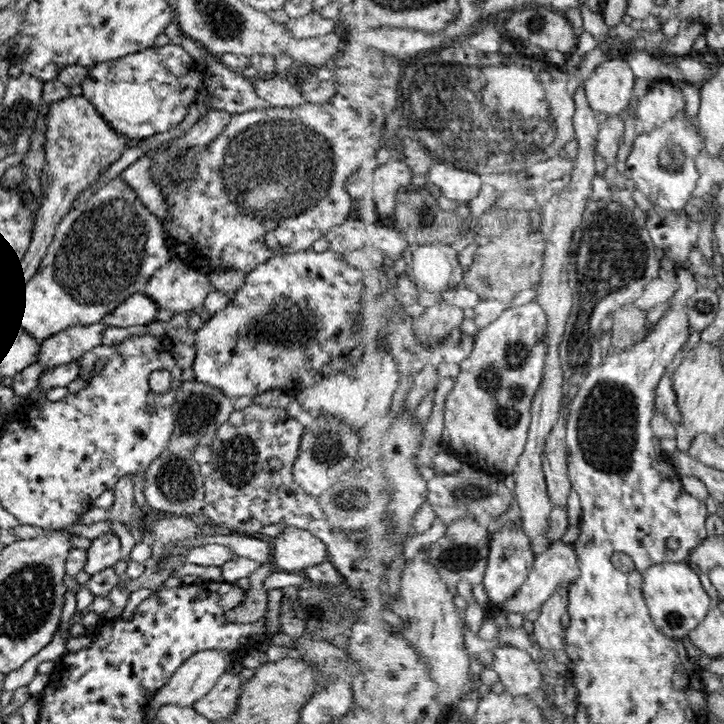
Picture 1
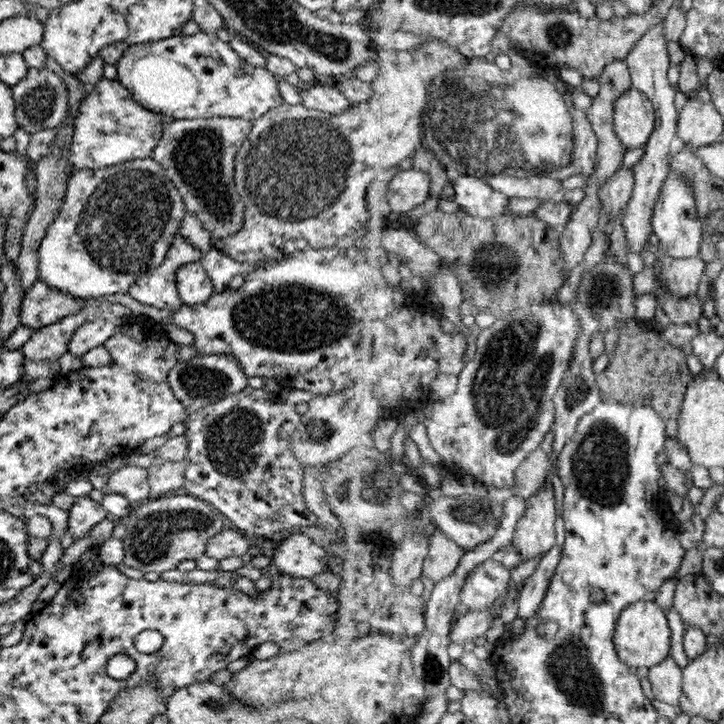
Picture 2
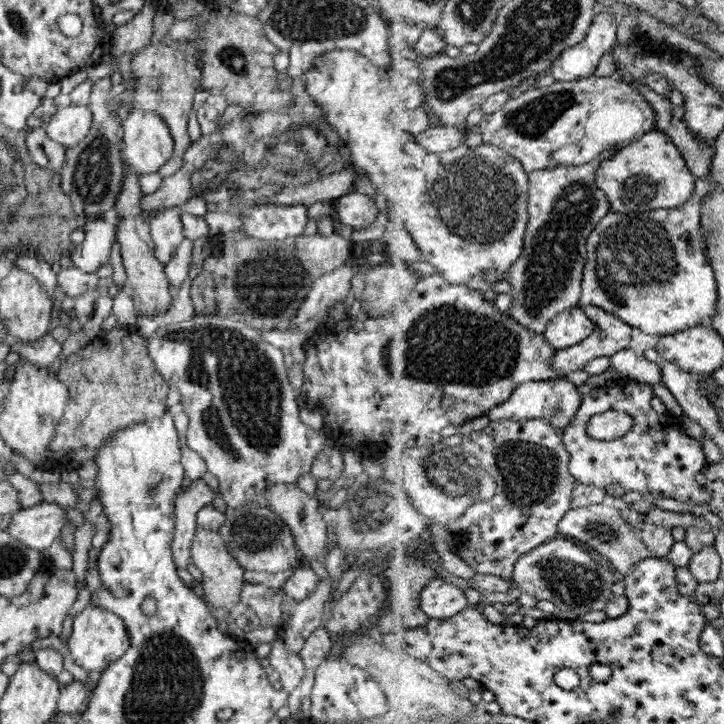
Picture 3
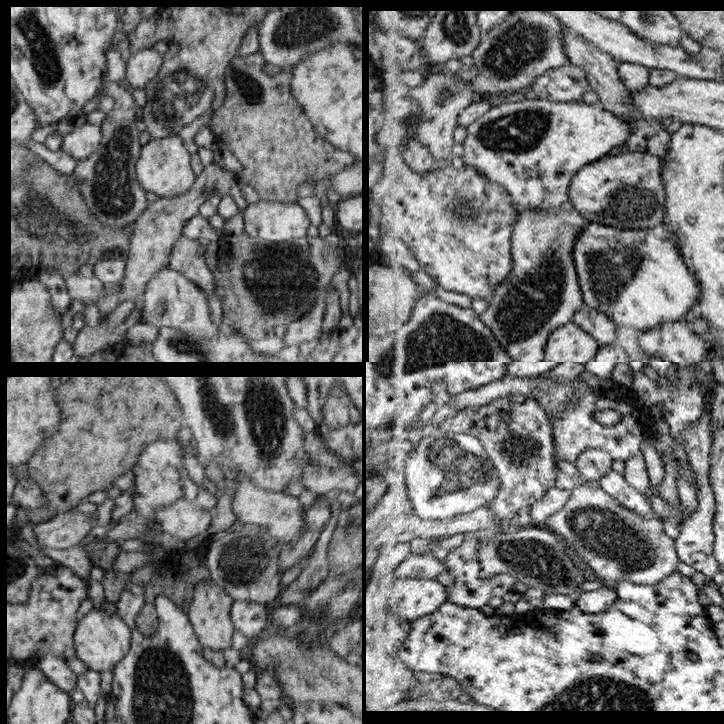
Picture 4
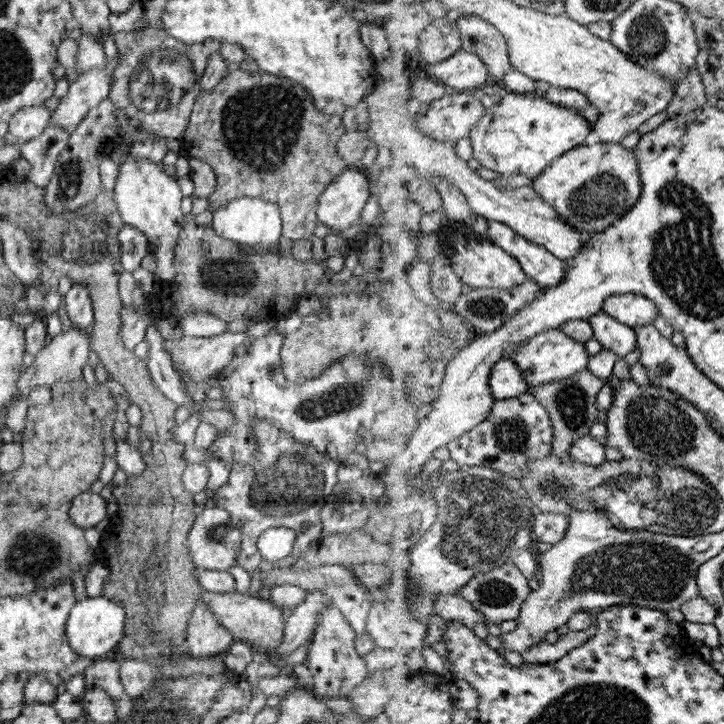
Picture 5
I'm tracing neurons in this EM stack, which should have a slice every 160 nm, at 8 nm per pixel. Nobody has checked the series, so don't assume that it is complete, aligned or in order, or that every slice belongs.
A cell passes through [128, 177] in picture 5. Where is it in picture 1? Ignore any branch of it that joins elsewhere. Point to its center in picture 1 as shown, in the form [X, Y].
[610, 91]

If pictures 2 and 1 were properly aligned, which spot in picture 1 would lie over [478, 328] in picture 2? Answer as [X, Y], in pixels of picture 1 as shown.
[480, 315]

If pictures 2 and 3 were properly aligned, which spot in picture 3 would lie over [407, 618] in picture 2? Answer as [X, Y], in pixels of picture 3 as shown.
[336, 642]

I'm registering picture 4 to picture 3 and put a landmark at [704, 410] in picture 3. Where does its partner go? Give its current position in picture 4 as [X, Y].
[697, 401]

